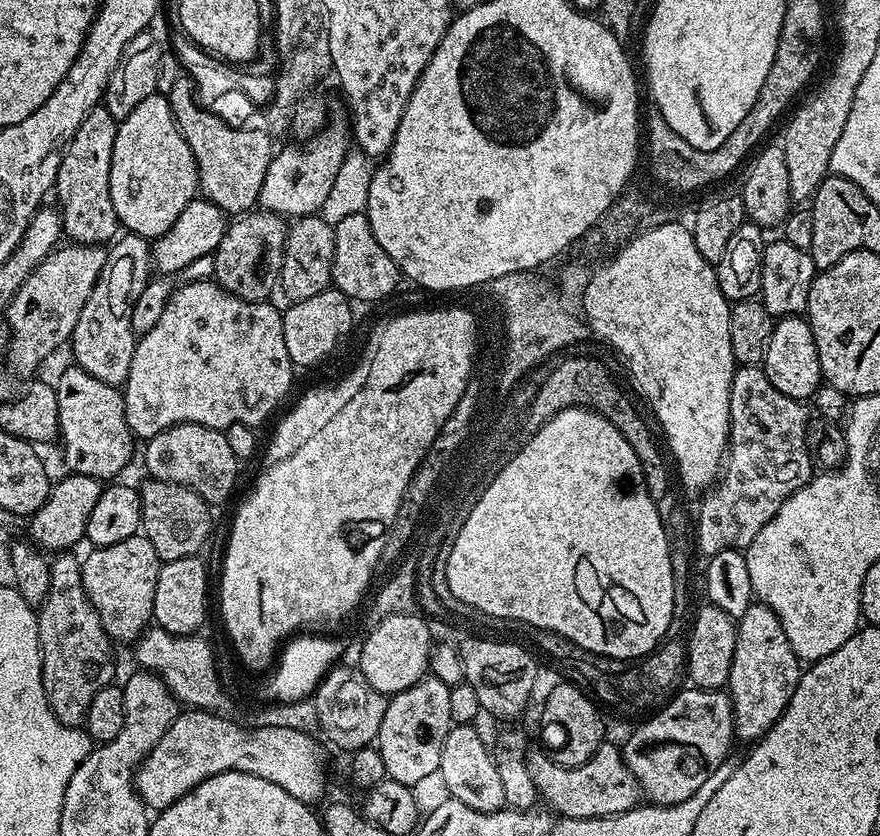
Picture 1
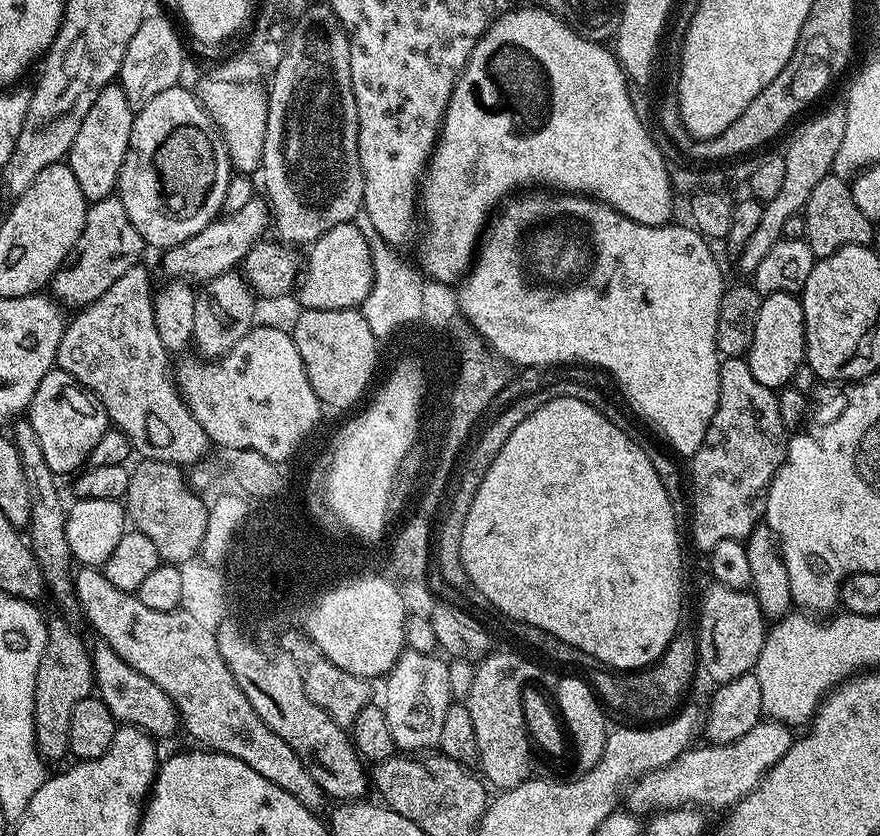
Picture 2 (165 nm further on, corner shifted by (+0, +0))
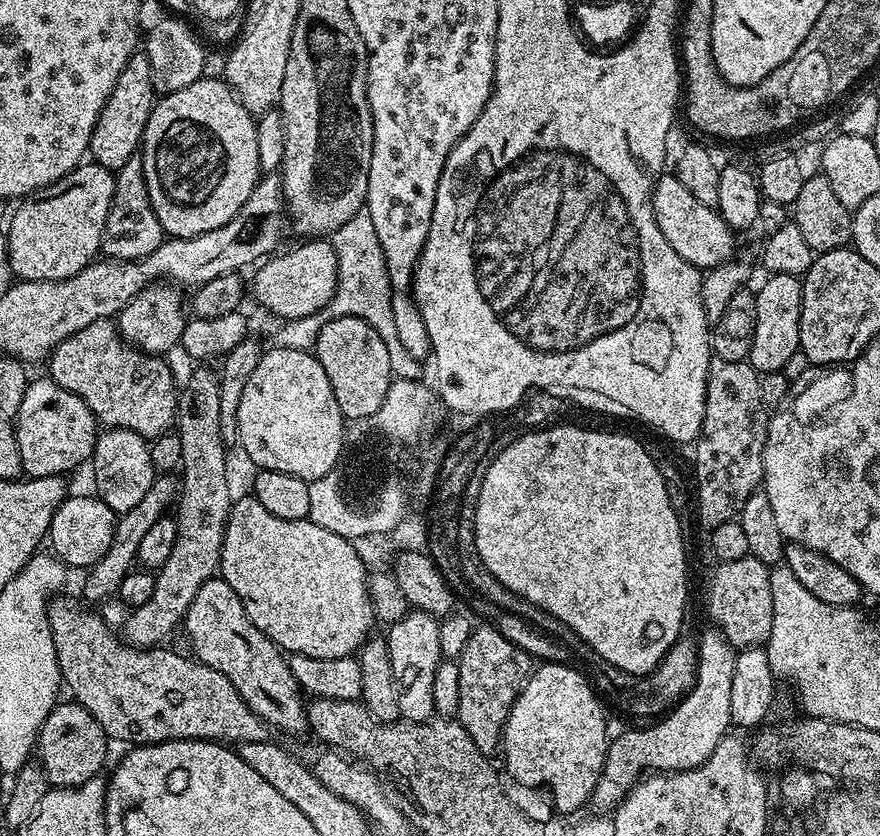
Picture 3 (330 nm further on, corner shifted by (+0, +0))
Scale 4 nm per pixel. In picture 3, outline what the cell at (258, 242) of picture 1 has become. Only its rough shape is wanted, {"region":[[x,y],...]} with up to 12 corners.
{"region":[[219,379],[178,396],[178,538],[122,636],[155,648],[217,575],[234,495]]}

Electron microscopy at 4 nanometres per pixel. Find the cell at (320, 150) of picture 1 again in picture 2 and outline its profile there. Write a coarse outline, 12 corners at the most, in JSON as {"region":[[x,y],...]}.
{"region":[[267,199],[167,249],[168,278],[207,282],[243,265],[270,228]]}

